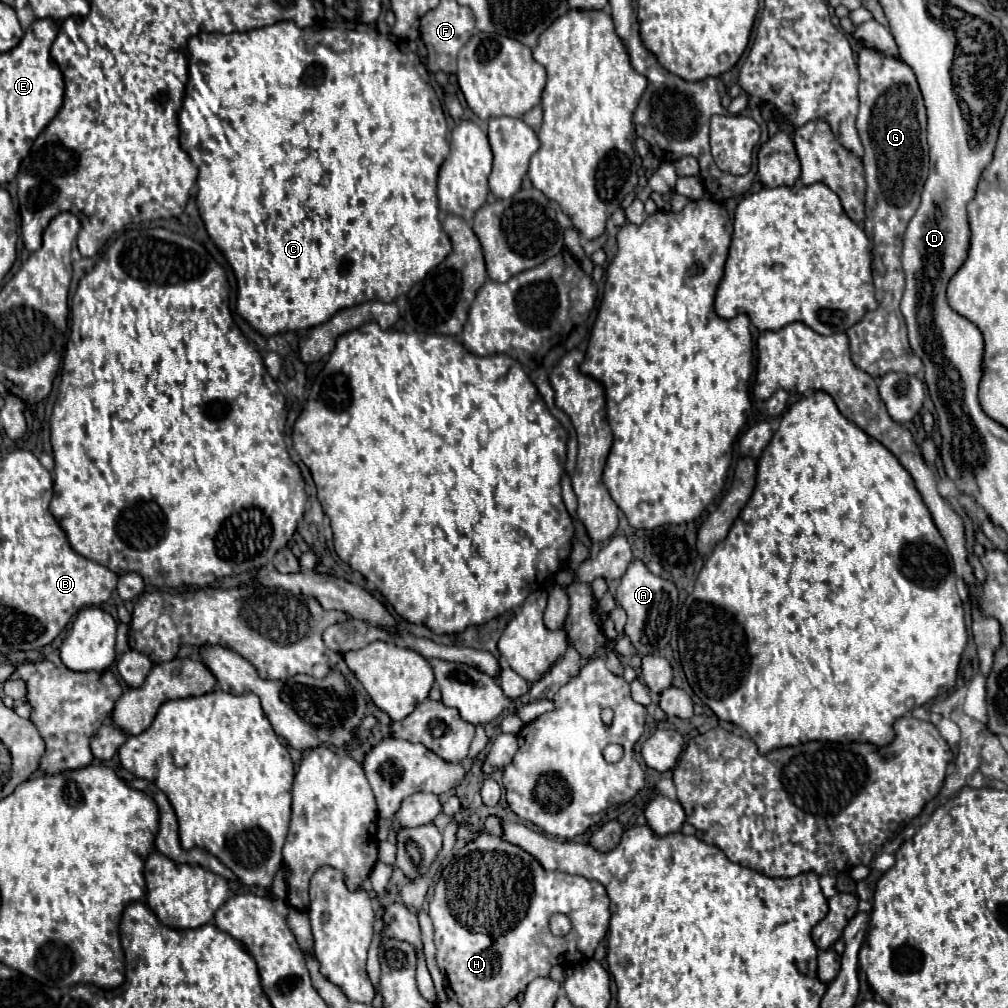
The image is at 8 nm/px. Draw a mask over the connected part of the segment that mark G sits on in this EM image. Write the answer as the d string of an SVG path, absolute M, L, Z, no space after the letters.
M860 45L858 53L858 69L860 69L860 111L856 119L856 129L860 135L860 141L864 145L864 175L866 175L866 219L864 219L864 231L872 243L872 269L874 269L874 287L876 287L876 301L878 309L870 311L864 315L862 321L852 325L846 335L850 339L850 349L852 349L852 361L856 367L872 375L874 379L882 377L888 371L898 371L898 373L918 373L922 367L922 361L918 355L912 351L906 335L906 325L904 317L898 309L902 293L904 293L904 271L900 263L902 255L902 237L908 227L908 221L912 219L914 211L918 209L920 203L920 193L926 183L928 175L928 143L926 143L926 107L922 101L922 93L918 89L916 77L912 69L900 61L886 57L874 49L866 49Z

